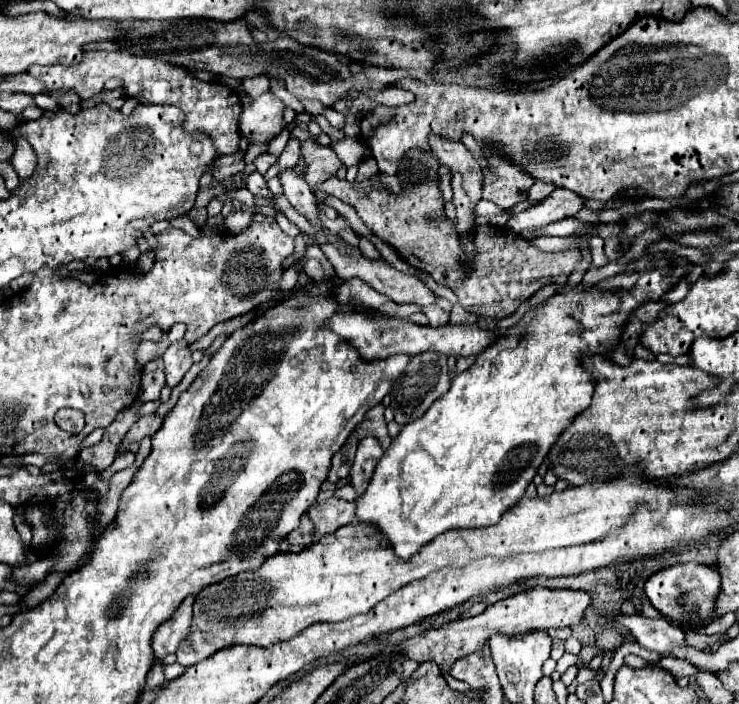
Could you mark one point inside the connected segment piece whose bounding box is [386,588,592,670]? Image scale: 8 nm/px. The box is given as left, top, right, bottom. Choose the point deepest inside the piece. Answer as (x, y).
(540, 608)

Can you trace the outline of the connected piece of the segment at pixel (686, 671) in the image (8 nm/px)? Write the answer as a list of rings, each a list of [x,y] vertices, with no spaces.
[[[672,656],[664,657],[658,666],[669,671],[676,679],[684,676],[696,676],[700,671],[686,660],[681,660]]]

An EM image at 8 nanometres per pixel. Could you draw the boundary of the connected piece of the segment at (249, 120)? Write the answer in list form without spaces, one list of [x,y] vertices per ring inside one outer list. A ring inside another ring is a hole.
[[[272,92],[256,96],[252,106],[244,106],[239,129],[254,142],[272,140],[284,128],[282,110],[282,100],[278,100]]]

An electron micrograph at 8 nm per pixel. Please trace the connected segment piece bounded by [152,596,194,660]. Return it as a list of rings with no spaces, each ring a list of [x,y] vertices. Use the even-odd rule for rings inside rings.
[[[194,596],[184,598],[176,614],[170,620],[166,620],[162,626],[158,626],[158,632],[154,632],[154,638],[152,638],[154,658],[162,660],[166,654],[174,654],[178,644],[190,634],[192,604],[194,604]]]

